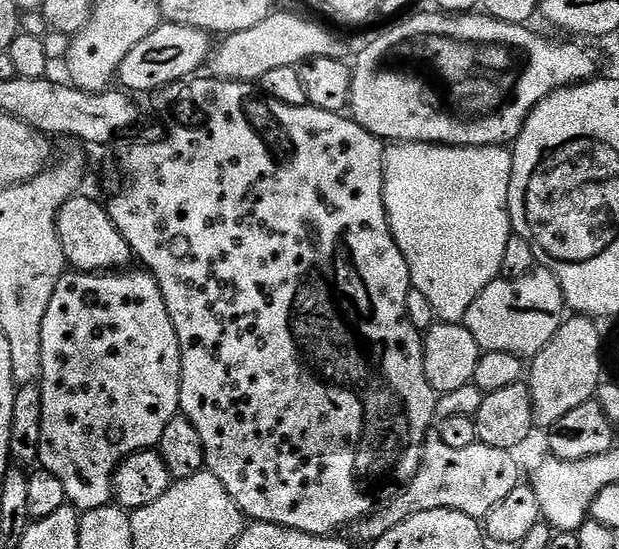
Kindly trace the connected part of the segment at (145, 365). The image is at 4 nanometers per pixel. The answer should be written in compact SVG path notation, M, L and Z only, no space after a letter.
M131 268L126 272L64 272L61 280L57 280L57 288L53 288L53 300L49 300L49 312L45 312L45 324L41 324L43 373L39 386L41 444L39 445L38 465L42 469L53 472L53 476L57 476L57 480L61 480L68 503L80 512L112 505L115 496L113 476L120 462L125 461L133 452L158 447L161 432L165 432L169 420L173 420L180 413L181 344L177 340L177 328L173 328L173 320L169 320L169 308L165 304L165 296L161 296L161 288L155 277L146 269L135 269Z

